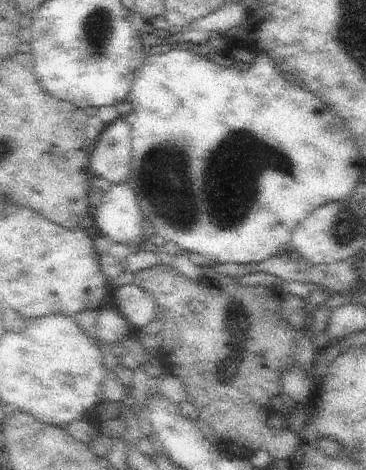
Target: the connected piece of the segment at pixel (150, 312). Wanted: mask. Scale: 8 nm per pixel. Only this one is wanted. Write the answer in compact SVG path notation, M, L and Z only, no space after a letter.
M136 283L119 286L115 294L119 312L138 332L160 315L154 297Z

